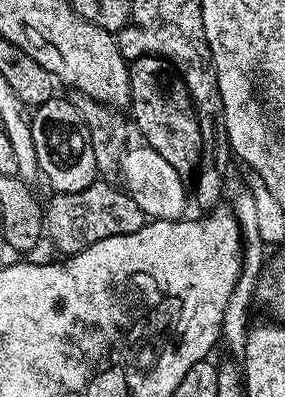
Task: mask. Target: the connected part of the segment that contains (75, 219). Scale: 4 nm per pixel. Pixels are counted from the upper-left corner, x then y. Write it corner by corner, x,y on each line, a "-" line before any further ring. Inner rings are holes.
108,181
91,183
78,193
56,193
46,203
46,235
56,243
57,252
65,256
77,255
82,249
94,245
98,241
106,241
106,237
118,237
138,233
146,222
142,209
138,209
138,201
129,197
128,192

